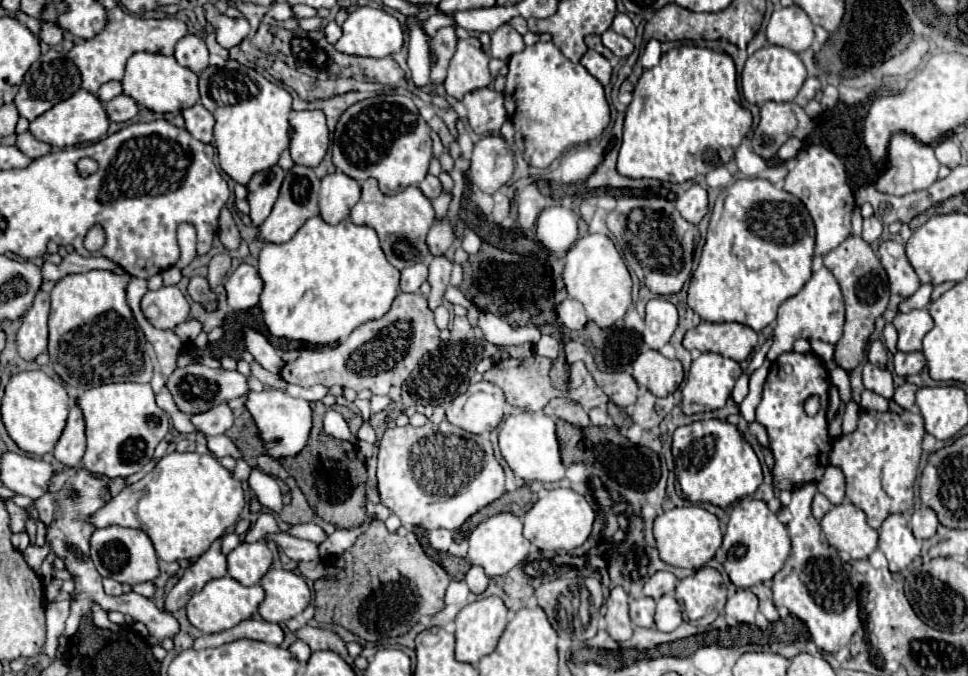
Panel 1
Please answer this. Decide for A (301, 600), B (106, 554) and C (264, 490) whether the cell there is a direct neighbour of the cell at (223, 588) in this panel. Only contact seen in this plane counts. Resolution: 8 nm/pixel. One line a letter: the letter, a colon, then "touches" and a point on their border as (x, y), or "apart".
A: touches (263, 597)
B: apart
C: apart

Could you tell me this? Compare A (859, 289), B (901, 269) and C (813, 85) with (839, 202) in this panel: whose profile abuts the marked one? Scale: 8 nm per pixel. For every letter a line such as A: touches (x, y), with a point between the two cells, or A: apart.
A: touches (835, 247)
B: apart
C: apart

